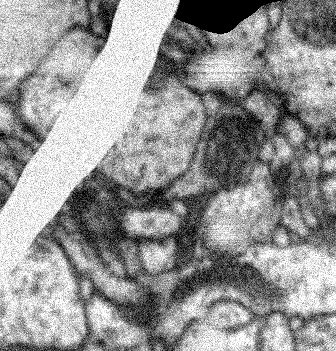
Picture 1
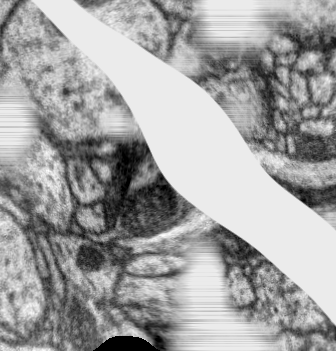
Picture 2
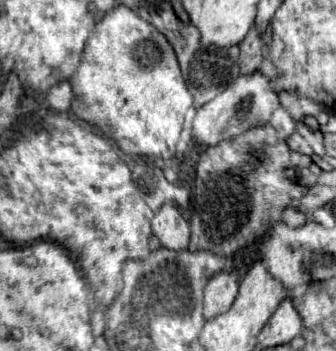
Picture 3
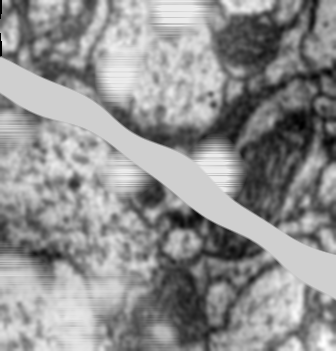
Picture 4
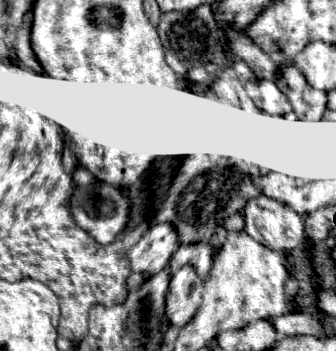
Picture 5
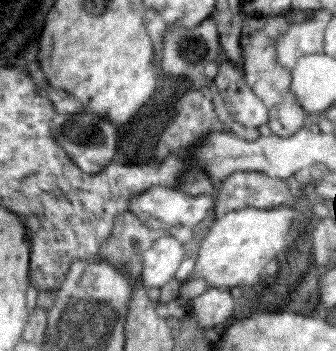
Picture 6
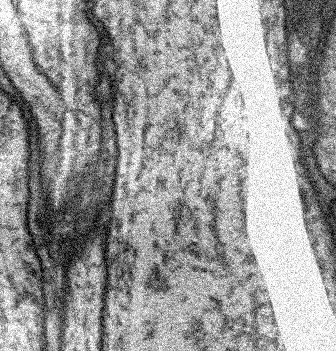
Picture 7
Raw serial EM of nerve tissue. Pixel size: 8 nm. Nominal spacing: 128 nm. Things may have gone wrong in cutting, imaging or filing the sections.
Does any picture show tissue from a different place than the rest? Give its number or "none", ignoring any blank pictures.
7

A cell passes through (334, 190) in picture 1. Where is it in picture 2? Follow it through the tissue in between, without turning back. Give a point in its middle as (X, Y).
(299, 92)

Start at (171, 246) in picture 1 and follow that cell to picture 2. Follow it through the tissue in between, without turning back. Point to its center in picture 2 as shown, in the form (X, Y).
(93, 221)

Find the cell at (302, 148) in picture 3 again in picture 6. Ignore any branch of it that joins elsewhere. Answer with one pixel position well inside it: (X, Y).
(243, 108)

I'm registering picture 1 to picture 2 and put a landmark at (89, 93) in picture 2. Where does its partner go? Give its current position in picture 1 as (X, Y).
(160, 147)

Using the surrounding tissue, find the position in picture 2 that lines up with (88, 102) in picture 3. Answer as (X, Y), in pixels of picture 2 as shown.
(14, 75)

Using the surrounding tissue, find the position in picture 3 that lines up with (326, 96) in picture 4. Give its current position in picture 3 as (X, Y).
(289, 129)

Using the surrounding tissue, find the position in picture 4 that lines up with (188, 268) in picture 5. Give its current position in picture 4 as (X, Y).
(226, 280)

